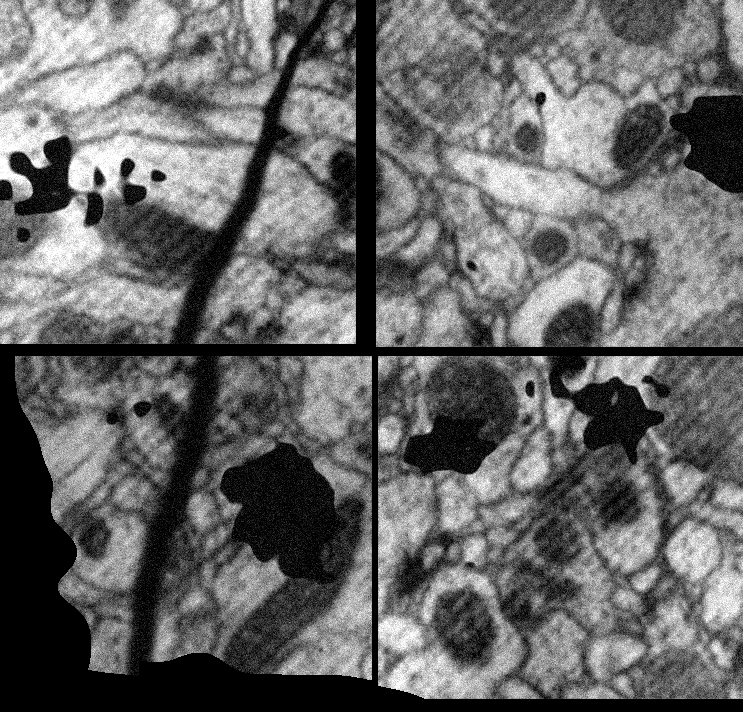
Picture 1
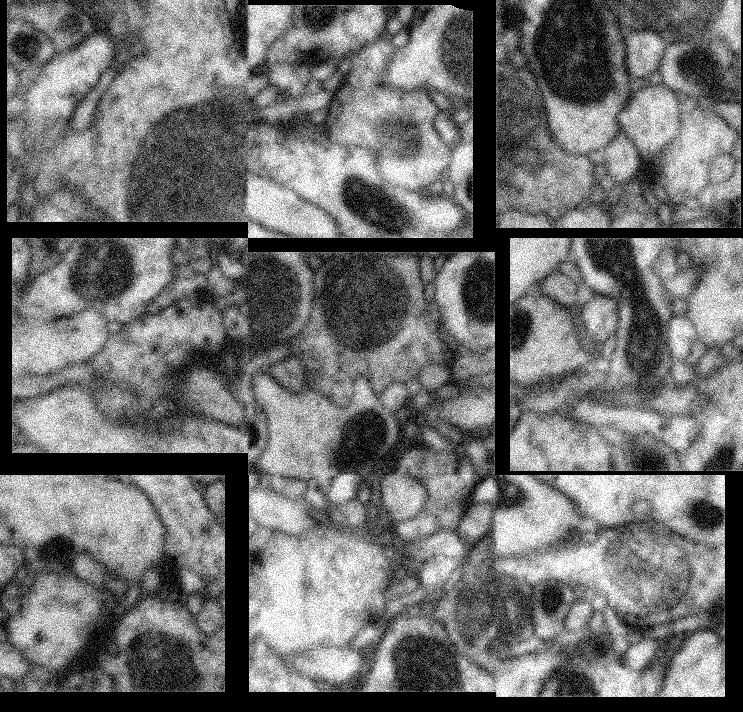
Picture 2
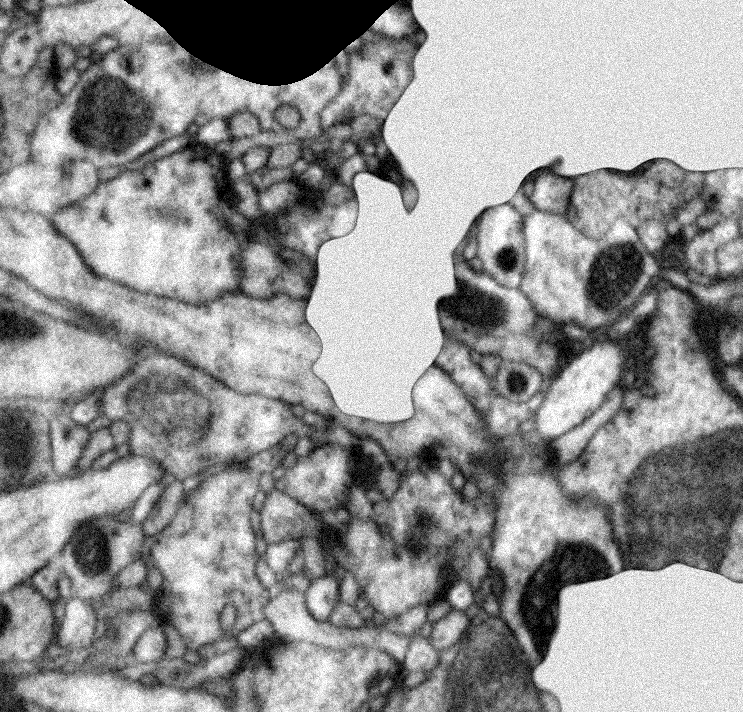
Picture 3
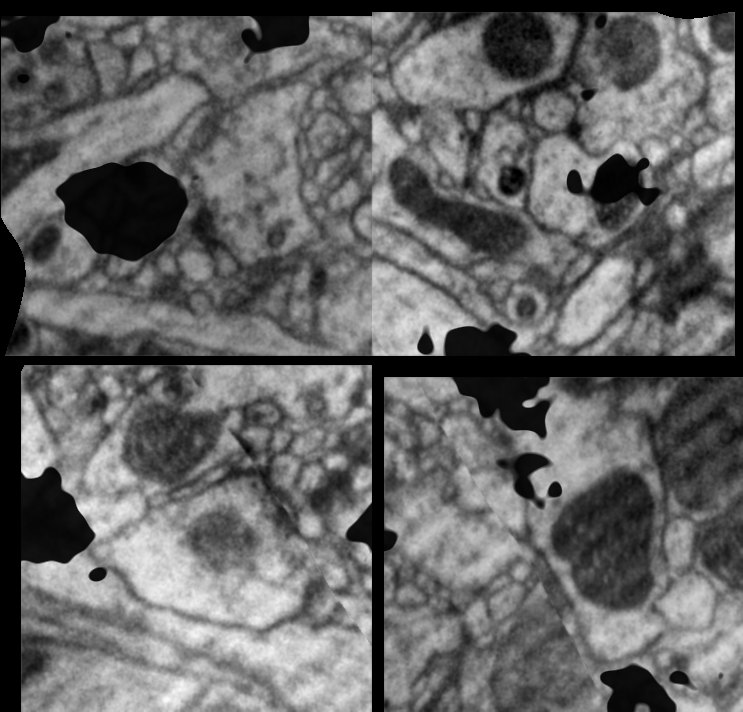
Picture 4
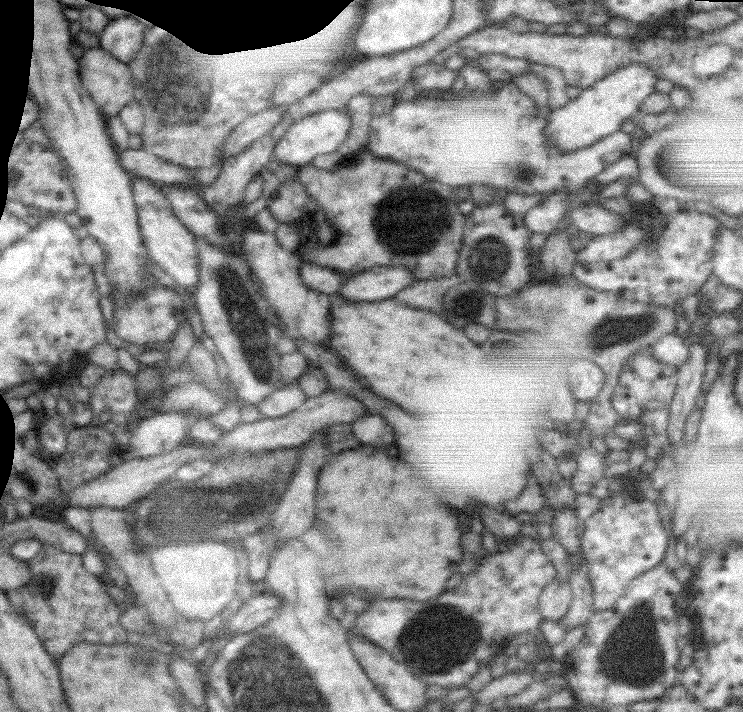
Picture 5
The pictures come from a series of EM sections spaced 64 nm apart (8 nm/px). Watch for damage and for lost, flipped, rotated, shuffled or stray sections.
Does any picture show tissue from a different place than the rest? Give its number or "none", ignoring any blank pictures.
5

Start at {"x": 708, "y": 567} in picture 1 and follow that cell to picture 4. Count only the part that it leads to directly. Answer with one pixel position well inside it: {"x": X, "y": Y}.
{"x": 690, "y": 604}

